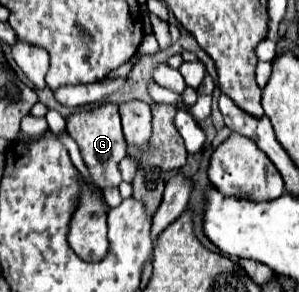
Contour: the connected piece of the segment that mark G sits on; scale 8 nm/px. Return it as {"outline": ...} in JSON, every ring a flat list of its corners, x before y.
{"outline":[[103,104,93,110,81,110,67,118,67,132,77,142,83,162,99,188,117,188,121,184,121,172,117,164,127,156,127,144,121,132,121,118,117,104]]}

